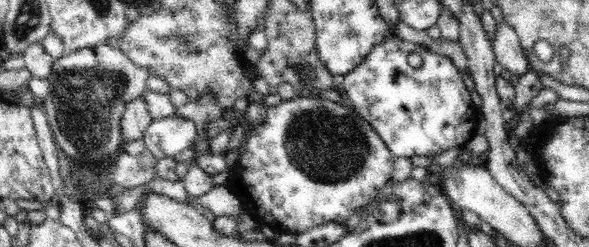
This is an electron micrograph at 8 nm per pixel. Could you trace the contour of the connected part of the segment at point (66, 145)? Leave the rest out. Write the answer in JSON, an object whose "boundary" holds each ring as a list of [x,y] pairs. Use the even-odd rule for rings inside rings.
{"boundary":[[[107,44],[66,53],[54,61],[53,69],[48,77],[50,93],[41,101],[41,104],[48,116],[55,142],[65,157],[78,163],[79,167],[90,167],[95,171],[104,169],[108,162],[113,161],[124,144],[120,121],[125,107],[130,101],[143,95],[147,89],[148,77],[150,77],[150,70],[141,69],[118,48],[115,49]]]}

